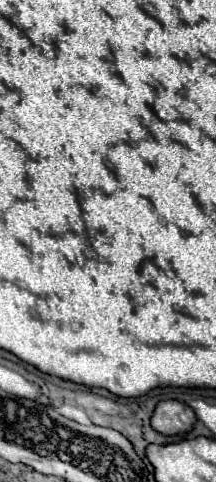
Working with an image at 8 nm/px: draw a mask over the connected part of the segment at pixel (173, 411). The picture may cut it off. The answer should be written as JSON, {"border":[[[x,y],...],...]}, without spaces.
{"border":[[[161,401],[151,417],[151,427],[167,437],[189,433],[195,425],[195,413],[179,401]]]}

